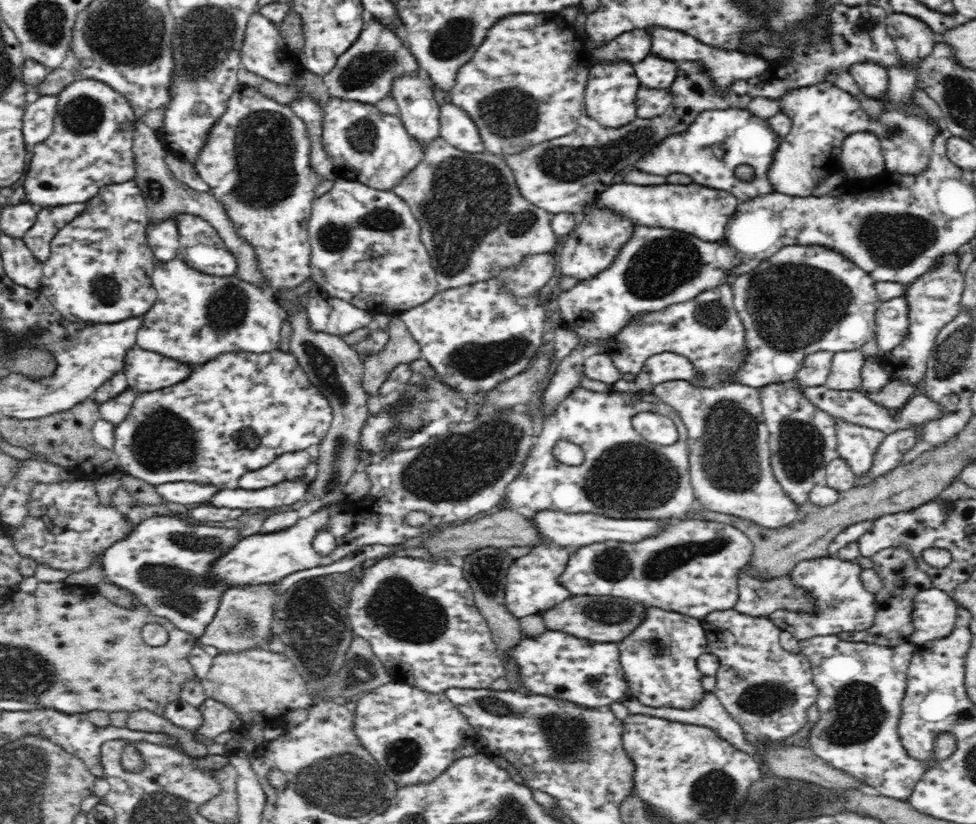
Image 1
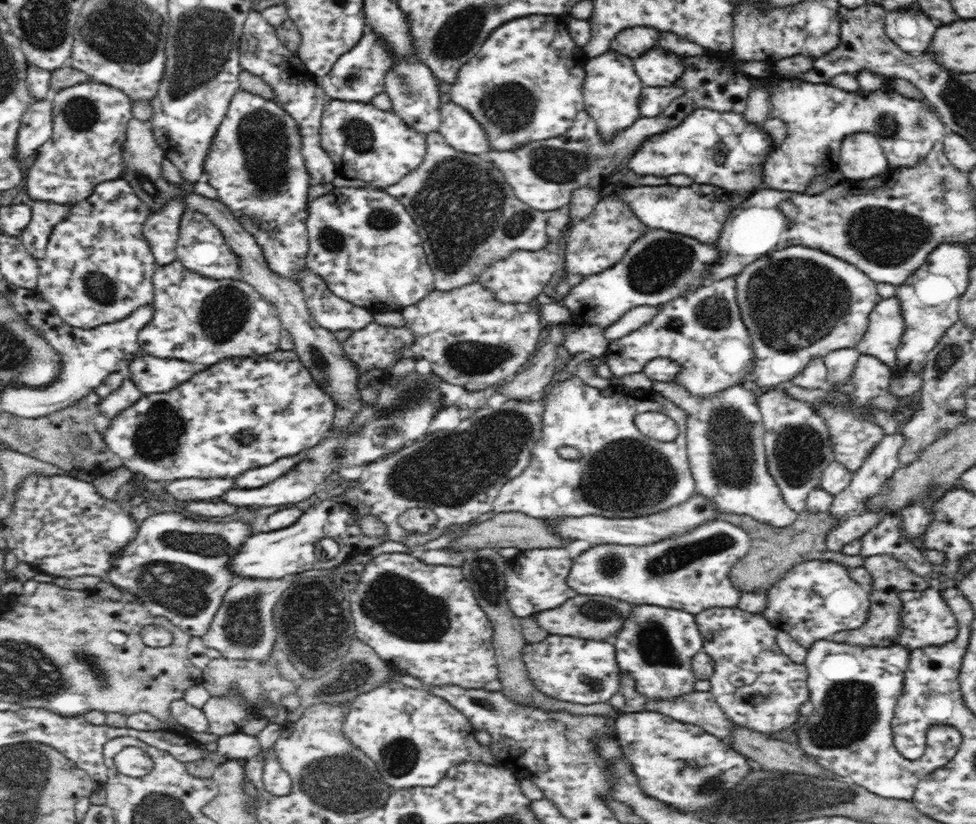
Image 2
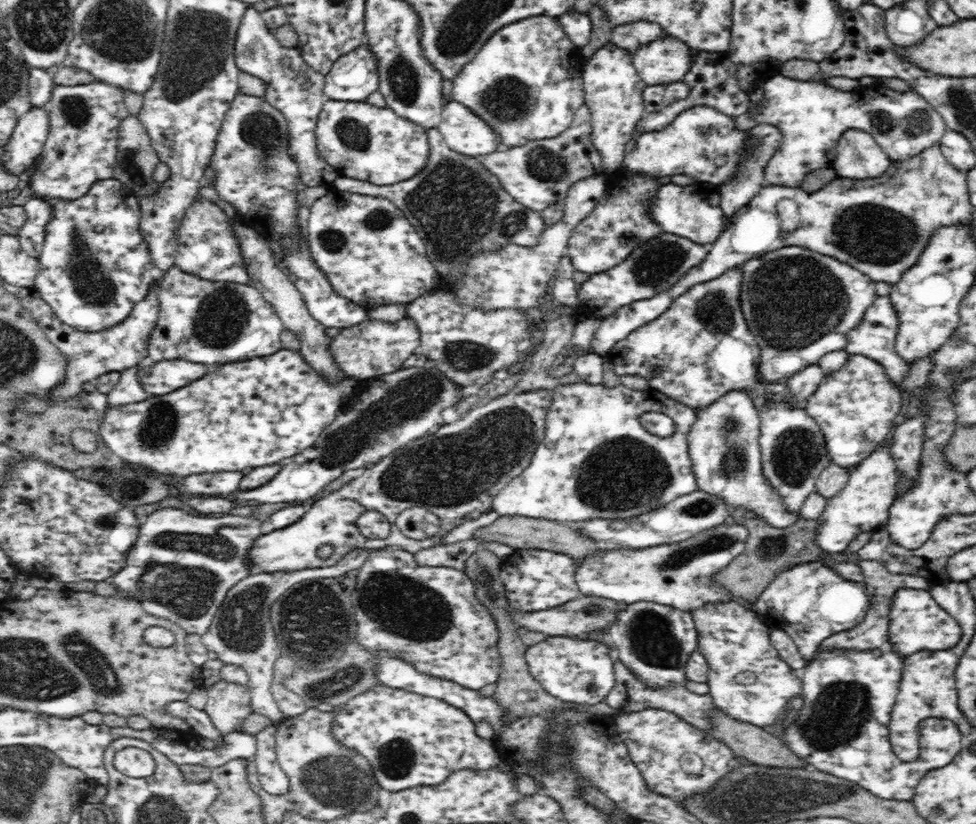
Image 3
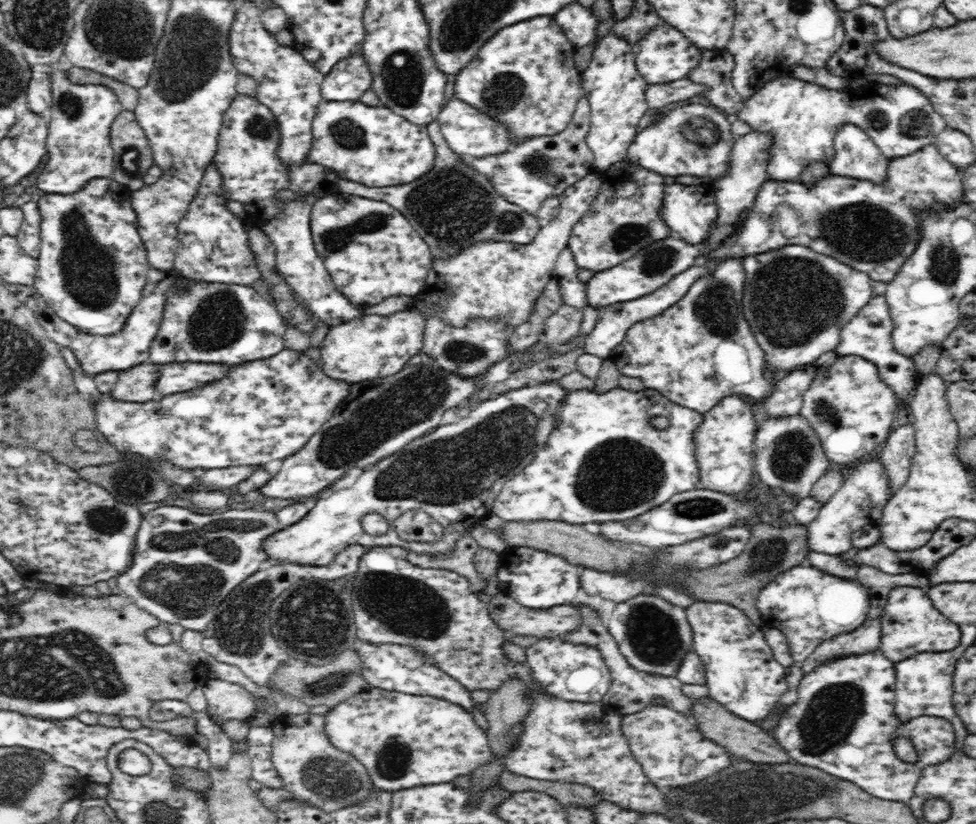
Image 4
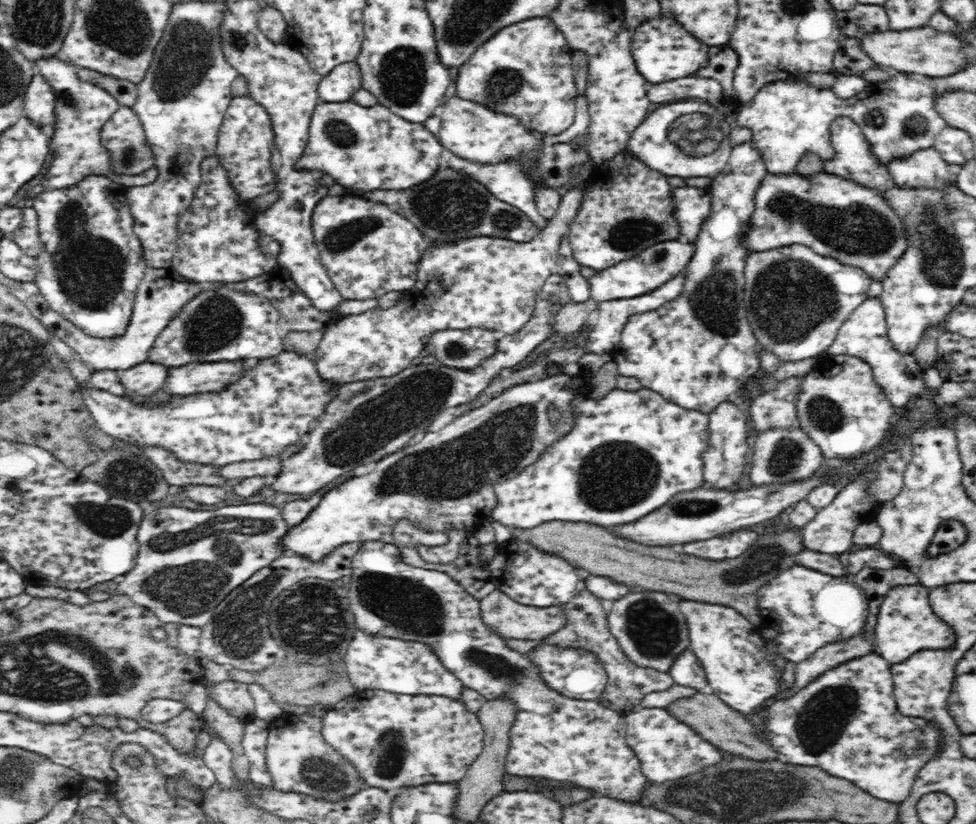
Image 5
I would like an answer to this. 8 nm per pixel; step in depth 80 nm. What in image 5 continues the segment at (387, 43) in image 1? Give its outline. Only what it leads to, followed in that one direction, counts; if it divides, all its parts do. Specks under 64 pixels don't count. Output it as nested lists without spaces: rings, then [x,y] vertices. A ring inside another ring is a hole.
[[[354,61],[347,62],[335,66],[330,74],[324,76],[318,88],[319,99],[322,103],[349,101],[361,87],[358,65]]]

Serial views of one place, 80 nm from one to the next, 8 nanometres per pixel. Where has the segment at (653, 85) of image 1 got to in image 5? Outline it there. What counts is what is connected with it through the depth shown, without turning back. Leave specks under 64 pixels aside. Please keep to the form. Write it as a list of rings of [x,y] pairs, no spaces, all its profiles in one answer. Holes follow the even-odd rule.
[[[658,12],[631,32],[631,51],[638,73],[652,85],[693,76],[709,61],[710,47],[690,34],[673,16]]]

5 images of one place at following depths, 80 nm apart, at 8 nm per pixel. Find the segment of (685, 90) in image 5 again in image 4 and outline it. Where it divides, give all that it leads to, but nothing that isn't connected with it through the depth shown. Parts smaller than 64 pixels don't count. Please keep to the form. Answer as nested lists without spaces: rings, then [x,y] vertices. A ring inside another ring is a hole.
[[[684,78],[665,84],[649,85],[645,98],[650,112],[656,112],[674,104],[699,100],[706,96],[708,90],[710,89],[705,85],[692,83],[688,78]]]

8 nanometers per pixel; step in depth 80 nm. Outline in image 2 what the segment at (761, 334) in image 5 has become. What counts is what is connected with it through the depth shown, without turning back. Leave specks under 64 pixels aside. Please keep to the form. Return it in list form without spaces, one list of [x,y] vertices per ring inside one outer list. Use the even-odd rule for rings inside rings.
[[[788,246],[786,250],[778,250],[766,258],[758,258],[756,262],[752,262],[744,267],[744,270],[735,276],[737,286],[737,305],[741,310],[741,317],[753,338],[752,345],[755,353],[754,370],[751,370],[748,383],[755,389],[760,386],[785,385],[799,372],[802,372],[808,363],[812,360],[822,359],[830,352],[852,348],[858,342],[858,338],[862,336],[862,332],[866,332],[868,328],[868,314],[882,300],[878,294],[876,282],[868,275],[858,270],[853,264],[836,258],[828,253],[824,253],[818,249],[806,248],[805,246]]]

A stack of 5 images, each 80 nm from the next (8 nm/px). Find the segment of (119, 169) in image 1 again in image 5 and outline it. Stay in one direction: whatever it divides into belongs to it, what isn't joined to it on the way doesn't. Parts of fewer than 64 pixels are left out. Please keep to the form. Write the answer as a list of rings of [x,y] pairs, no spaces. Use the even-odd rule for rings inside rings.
[[[42,56],[34,60],[38,74],[48,82],[56,94],[56,132],[51,133],[55,157],[48,165],[49,169],[41,180],[41,189],[68,188],[78,184],[82,178],[96,174],[102,176],[110,172],[111,154],[101,144],[101,133],[104,122],[120,108],[119,103],[101,87],[78,79],[78,68],[66,60],[52,56]]]

